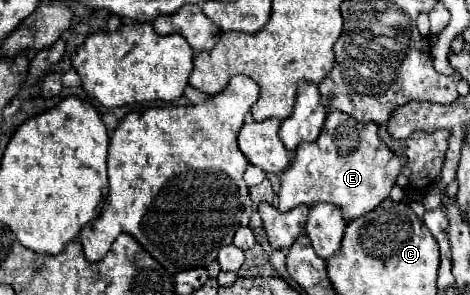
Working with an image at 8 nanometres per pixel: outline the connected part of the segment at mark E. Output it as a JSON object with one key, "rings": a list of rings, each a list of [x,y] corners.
{"rings":[[[338,110],[330,112],[318,140],[312,144],[300,144],[292,164],[282,172],[278,210],[288,212],[300,204],[314,206],[330,202],[342,210],[342,216],[348,222],[374,210],[390,196],[390,190],[404,166],[404,158],[392,154],[376,132],[378,128],[374,122],[362,124]]]}

